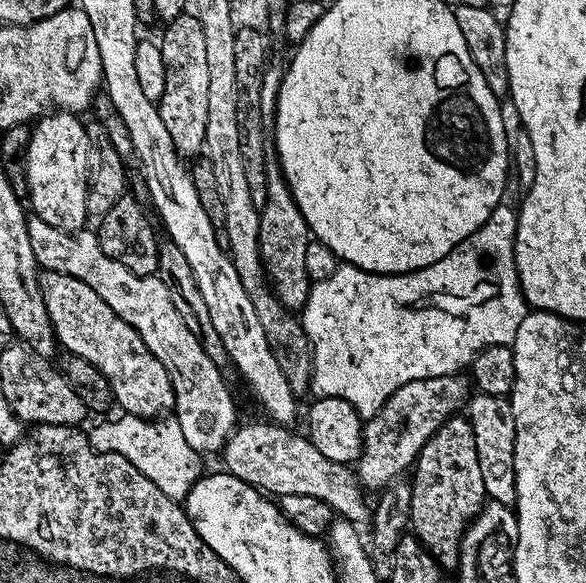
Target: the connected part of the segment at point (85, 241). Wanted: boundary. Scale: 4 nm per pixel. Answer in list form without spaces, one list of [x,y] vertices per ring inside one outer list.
[[[36,217],[28,222],[27,237],[31,237],[31,249],[35,249],[38,268],[83,281],[83,285],[95,289],[105,304],[119,318],[127,321],[127,325],[131,325],[139,337],[143,337],[143,345],[155,353],[173,382],[172,410],[179,429],[183,429],[183,437],[187,437],[187,445],[199,453],[220,452],[239,423],[237,407],[229,392],[232,391],[230,384],[225,383],[219,369],[204,353],[194,334],[183,325],[160,277],[157,274],[136,275],[127,269],[127,265],[119,265],[119,261],[107,257],[92,230],[70,233],[55,225],[47,225],[47,221]]]

